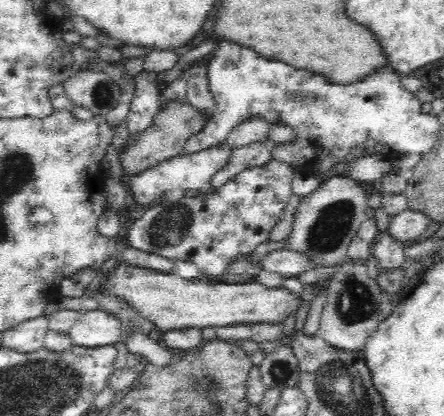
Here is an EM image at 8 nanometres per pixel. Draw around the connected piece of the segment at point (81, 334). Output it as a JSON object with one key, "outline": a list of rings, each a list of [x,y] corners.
{"outline":[[[92,310],[80,313],[68,335],[77,347],[114,346],[121,339],[122,327],[114,314]]]}

